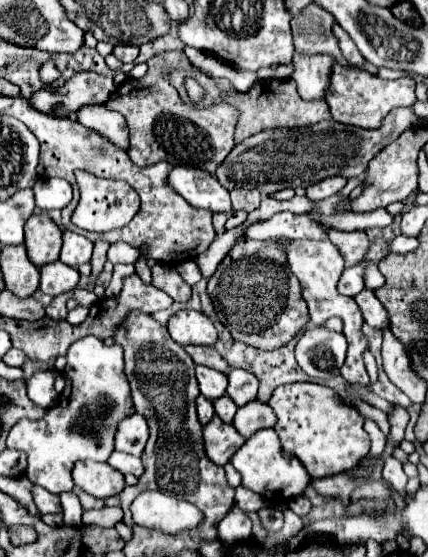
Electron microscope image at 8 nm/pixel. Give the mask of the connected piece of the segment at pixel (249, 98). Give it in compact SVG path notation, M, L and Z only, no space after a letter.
M173 72L171 74L171 82L177 88L179 96L183 98L185 104L191 104L190 98L185 94L185 86L183 80L191 76L195 80L201 82L201 86L205 88L207 94L203 97L203 106L208 107L211 104L219 104L219 102L227 102L231 106L235 106L239 110L239 122L235 126L235 142L243 142L245 138L261 132L261 130L269 130L269 128L301 128L301 126L313 126L321 120L331 120L329 114L329 106L327 102L305 102L299 98L297 90L295 90L295 82L289 80L257 80L247 92L229 92L229 94L221 94L219 88L215 86L213 80L209 80L205 74L199 72Z

